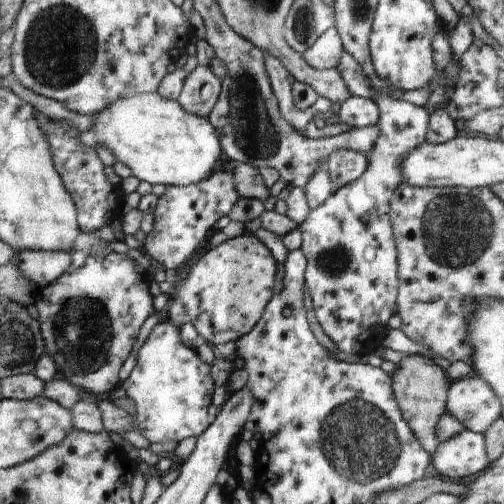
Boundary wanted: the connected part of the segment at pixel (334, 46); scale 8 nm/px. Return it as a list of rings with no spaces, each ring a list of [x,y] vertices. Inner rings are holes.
[[[332,26],[317,37],[314,44],[303,52],[302,58],[314,70],[332,69],[337,68],[344,51],[337,28]]]

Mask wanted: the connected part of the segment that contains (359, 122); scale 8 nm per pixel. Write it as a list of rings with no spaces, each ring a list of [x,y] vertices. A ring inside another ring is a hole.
[[[349,96],[335,112],[336,119],[352,129],[374,126],[380,118],[380,110],[374,100],[357,96]]]

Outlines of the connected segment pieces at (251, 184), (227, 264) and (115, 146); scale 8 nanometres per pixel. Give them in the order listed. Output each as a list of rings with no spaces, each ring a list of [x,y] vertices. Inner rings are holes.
[[[248,163],[232,165],[233,182],[240,197],[264,202],[269,197],[269,188],[264,186],[260,171]]]
[[[245,232],[238,237],[226,239],[198,258],[178,288],[173,287],[172,278],[158,285],[161,293],[175,293],[173,296],[184,306],[201,341],[206,341],[216,349],[248,334],[262,318],[265,306],[278,288],[277,263],[259,238]]]
[[[157,92],[120,98],[108,106],[108,109],[92,117],[94,118],[92,128],[98,144],[105,146],[118,162],[128,166],[134,177],[151,185],[190,186],[198,184],[208,178],[219,163],[222,164],[222,144],[210,121],[207,118],[198,118],[194,114],[184,112],[178,102],[162,98]]]

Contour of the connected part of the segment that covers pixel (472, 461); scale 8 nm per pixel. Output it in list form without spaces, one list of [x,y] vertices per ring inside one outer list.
[[[464,432],[441,442],[432,454],[436,472],[444,478],[462,480],[480,474],[489,465],[483,433]]]

